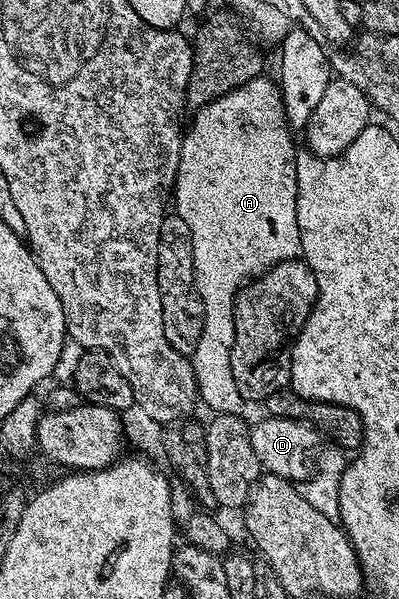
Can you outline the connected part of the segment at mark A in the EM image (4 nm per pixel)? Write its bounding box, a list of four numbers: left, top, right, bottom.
[172,79,302,416]

